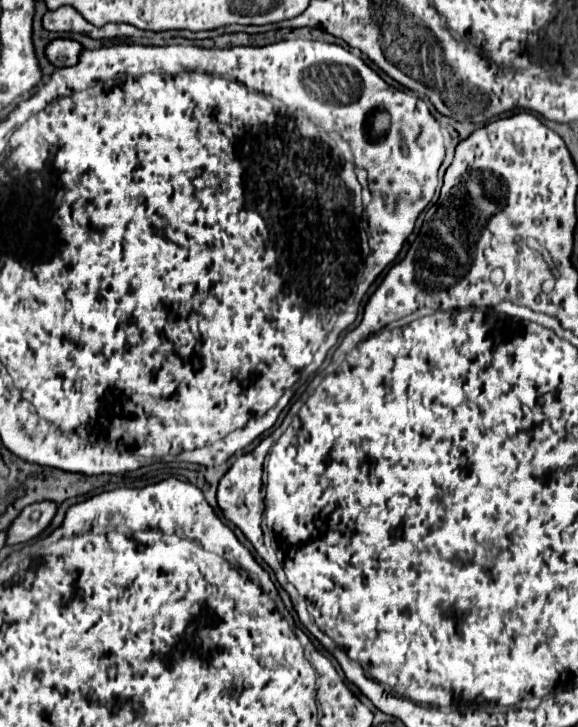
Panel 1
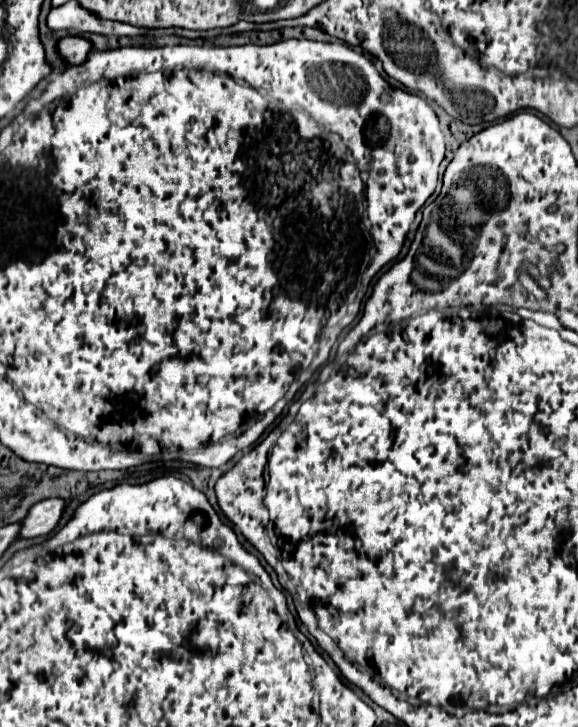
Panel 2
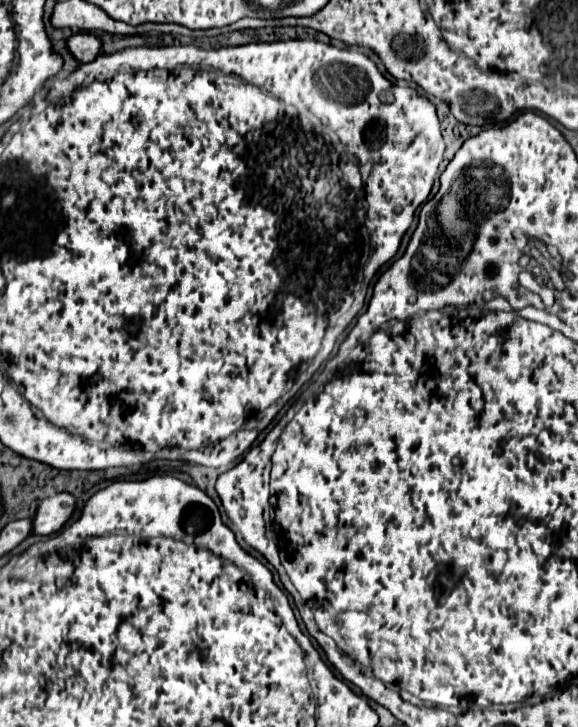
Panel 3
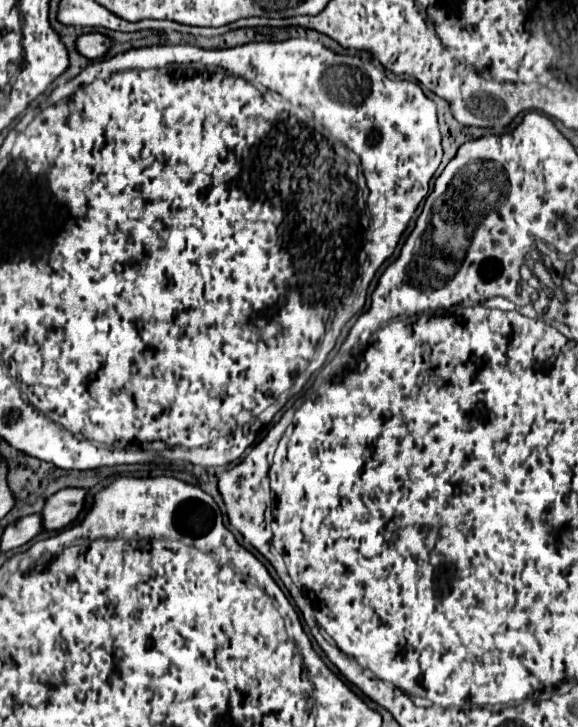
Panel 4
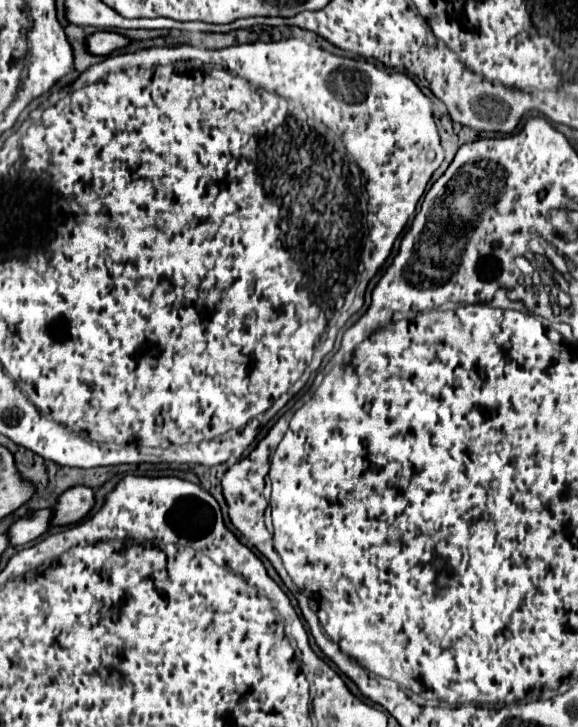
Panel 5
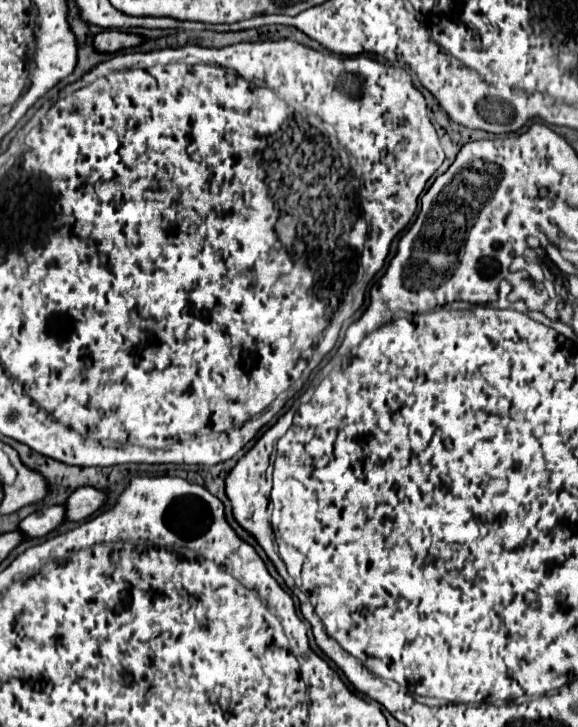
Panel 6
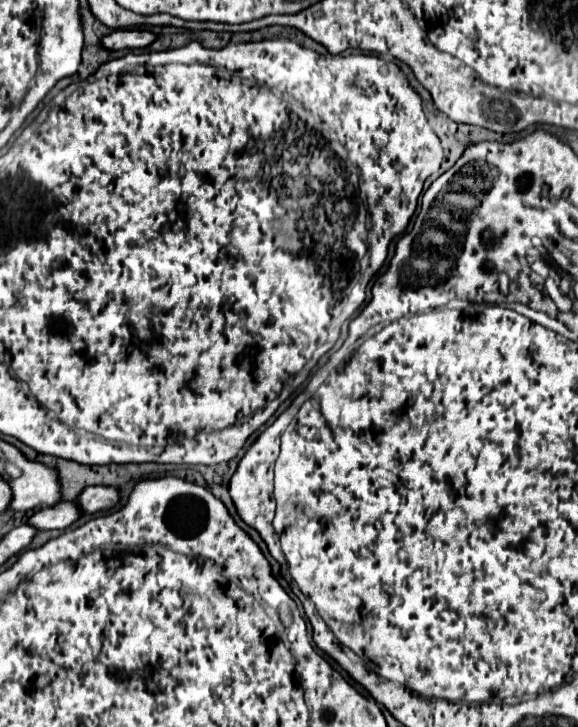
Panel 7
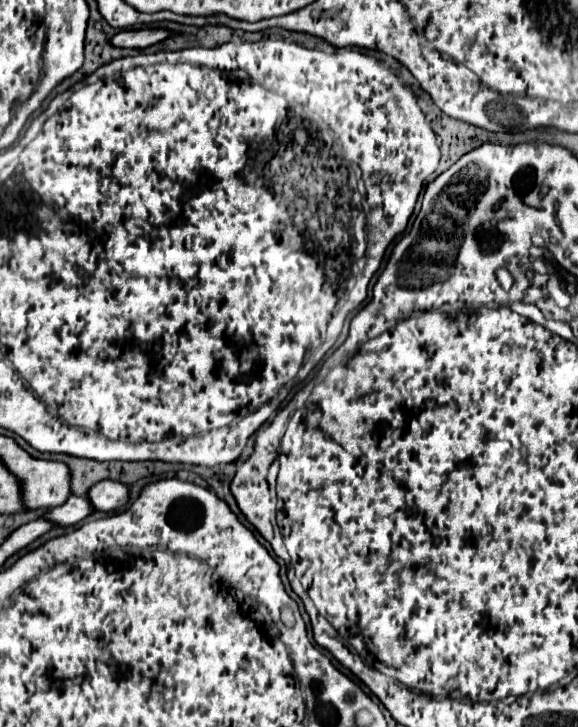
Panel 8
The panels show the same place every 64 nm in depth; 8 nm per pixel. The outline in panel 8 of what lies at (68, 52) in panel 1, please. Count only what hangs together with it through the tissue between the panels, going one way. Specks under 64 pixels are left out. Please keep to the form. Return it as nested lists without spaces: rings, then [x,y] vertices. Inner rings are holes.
[[[142,28],[142,30],[122,30],[110,38],[110,44],[116,48],[148,48],[168,36],[168,30],[162,28]]]

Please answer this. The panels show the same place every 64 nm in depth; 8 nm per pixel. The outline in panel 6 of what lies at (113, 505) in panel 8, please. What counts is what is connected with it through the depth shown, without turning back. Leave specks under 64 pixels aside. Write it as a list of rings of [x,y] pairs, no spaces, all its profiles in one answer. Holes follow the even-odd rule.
[[[84,486],[84,488],[76,488],[76,492],[72,492],[72,496],[68,496],[66,500],[66,520],[68,522],[80,522],[88,516],[92,516],[106,500],[106,494]]]

